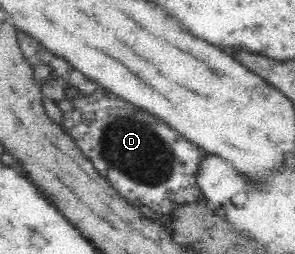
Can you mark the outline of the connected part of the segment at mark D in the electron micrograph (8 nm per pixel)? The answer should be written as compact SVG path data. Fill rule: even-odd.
M18 31L17 40L23 58L33 68L37 64L50 66L52 79L40 86L42 94L51 99L63 113L62 128L75 140L75 146L91 161L94 169L119 192L119 194L133 206L149 206L151 210L161 215L171 212L175 205L186 205L187 203L203 198L201 189L197 186L196 176L199 170L199 162L205 158L207 153L201 147L187 140L173 128L169 128L161 118L147 114L145 110L139 110L137 106L114 96L107 92L95 81L74 69L69 61L49 52L41 46L41 43L34 40L26 32ZM67 87L78 88L78 96L72 101L65 97L64 89Z

